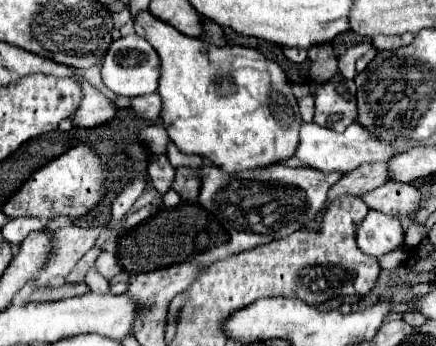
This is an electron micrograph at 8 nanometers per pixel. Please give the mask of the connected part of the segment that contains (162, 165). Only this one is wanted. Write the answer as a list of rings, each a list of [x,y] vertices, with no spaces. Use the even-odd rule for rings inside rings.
[[[159,155],[159,157],[153,157],[151,163],[149,163],[149,177],[151,177],[151,183],[155,185],[155,189],[159,193],[167,193],[171,189],[171,183],[173,183],[173,175],[175,175],[175,169],[169,165],[167,157],[165,155]]]

